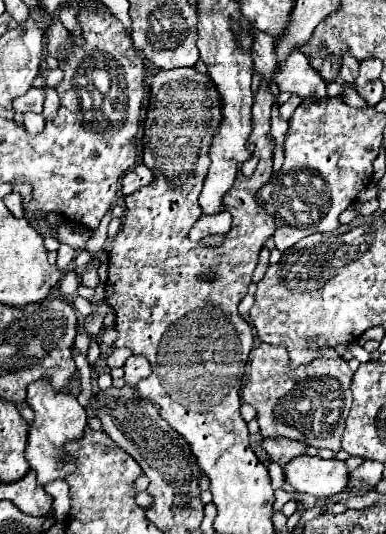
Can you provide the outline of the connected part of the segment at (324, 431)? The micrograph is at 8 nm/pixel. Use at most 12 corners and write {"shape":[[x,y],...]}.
{"shape":[[333,348],[293,370],[251,352],[241,396],[263,438],[339,452],[349,364]]}

